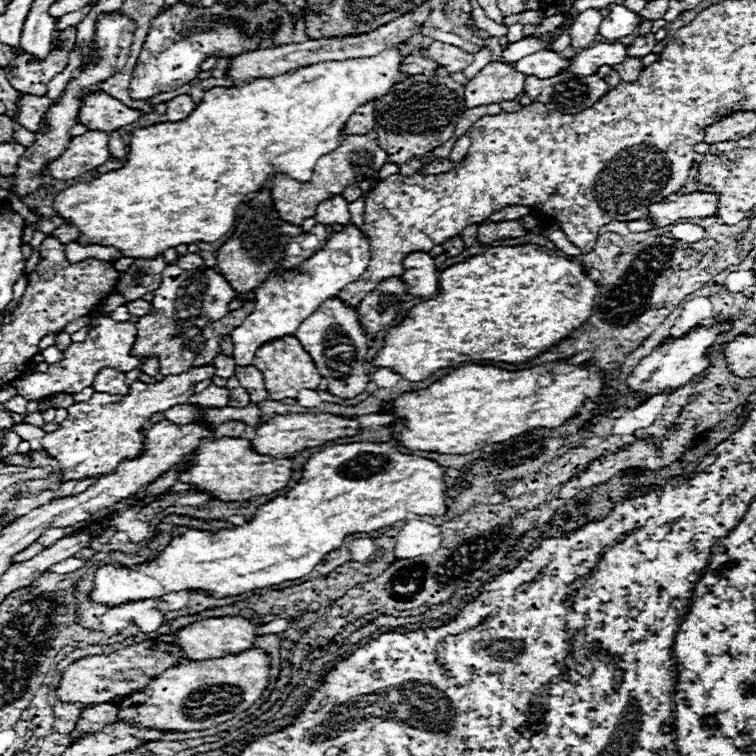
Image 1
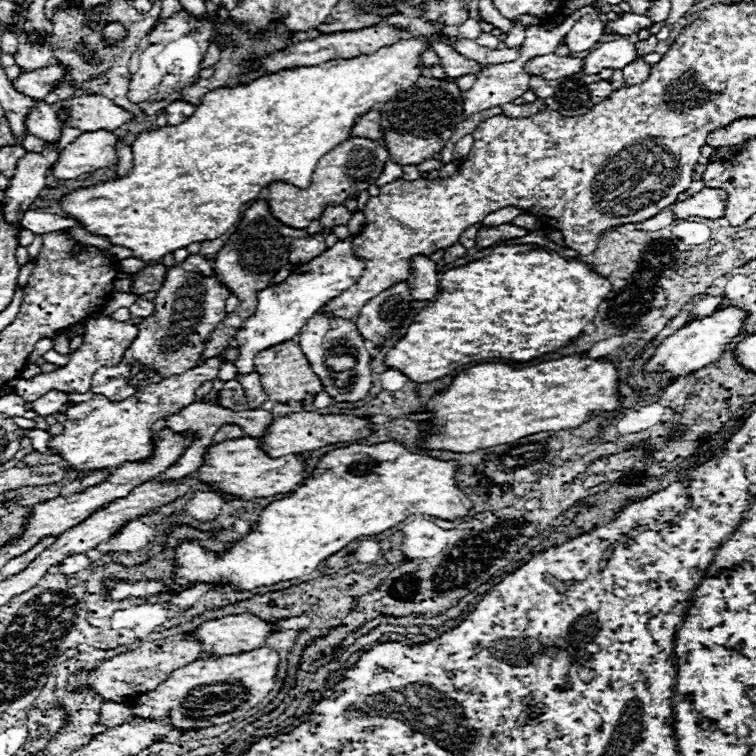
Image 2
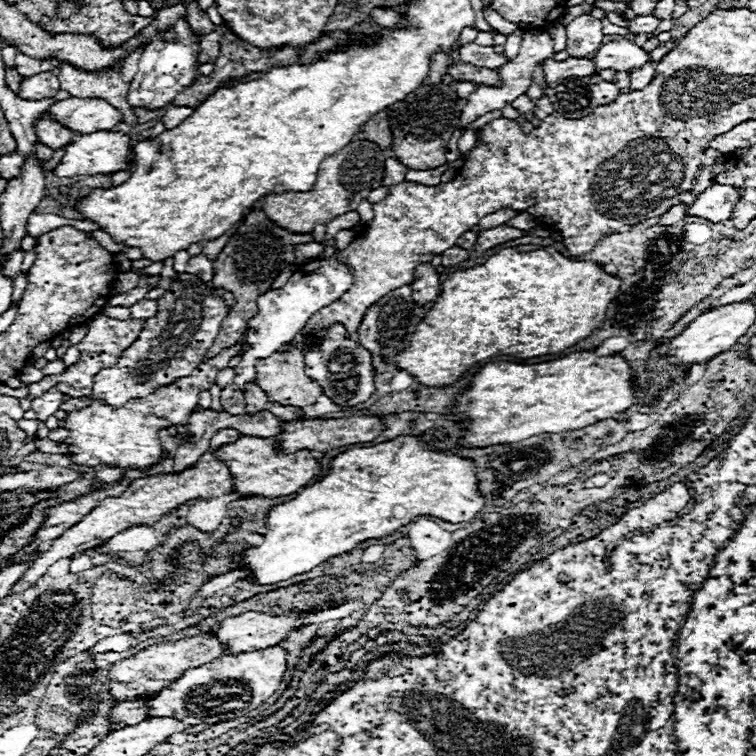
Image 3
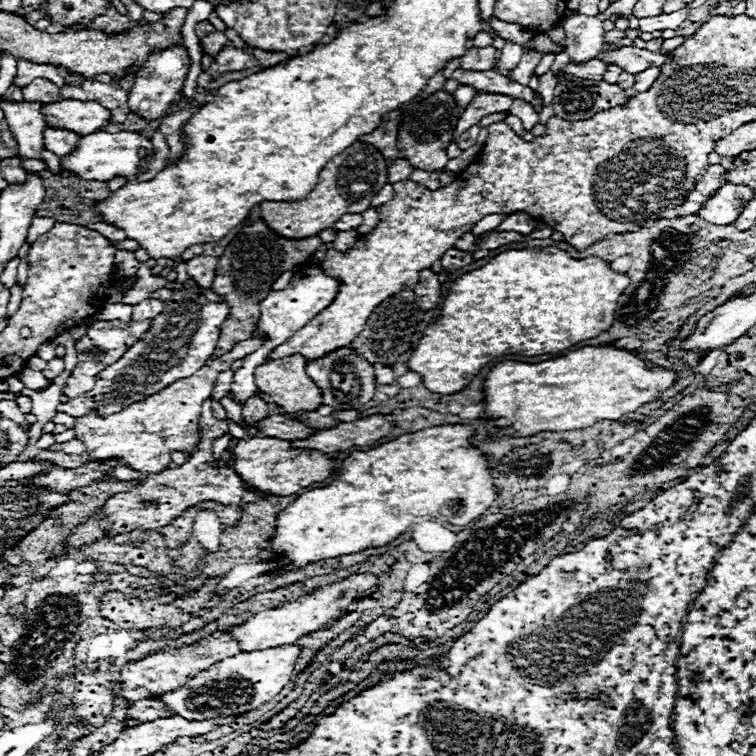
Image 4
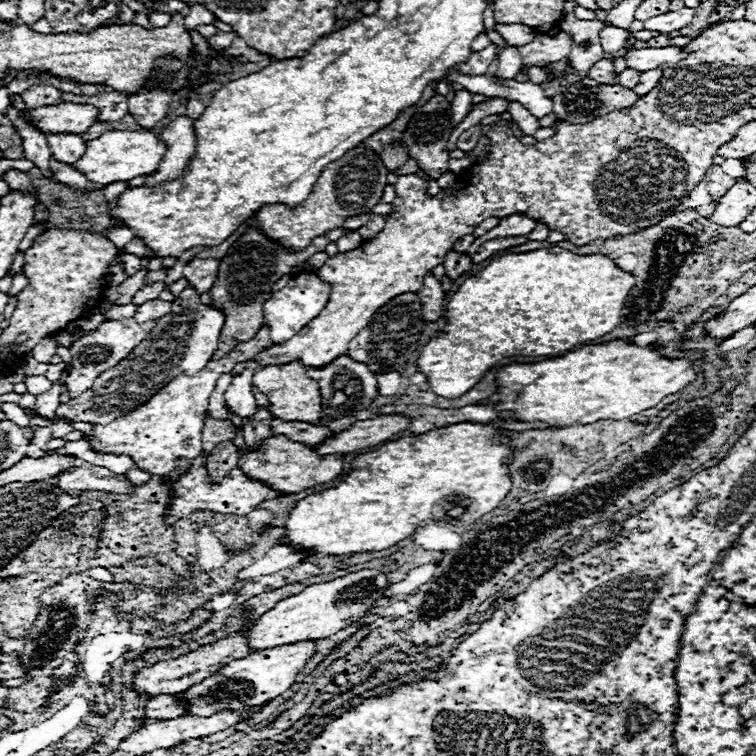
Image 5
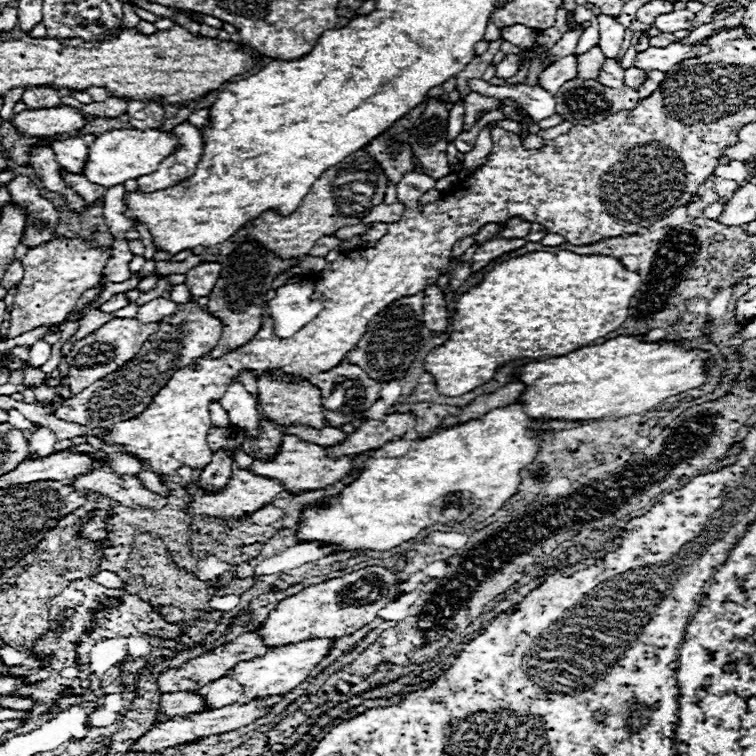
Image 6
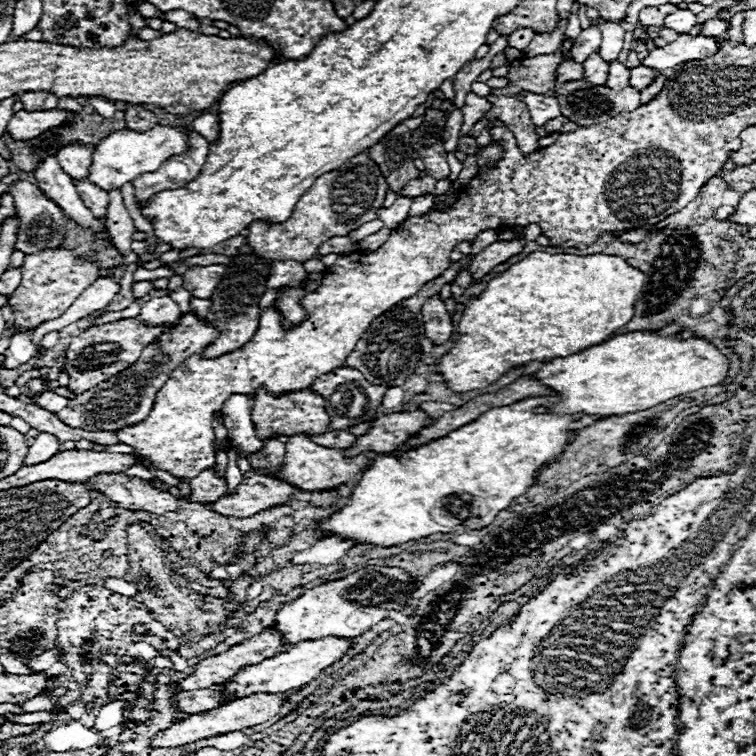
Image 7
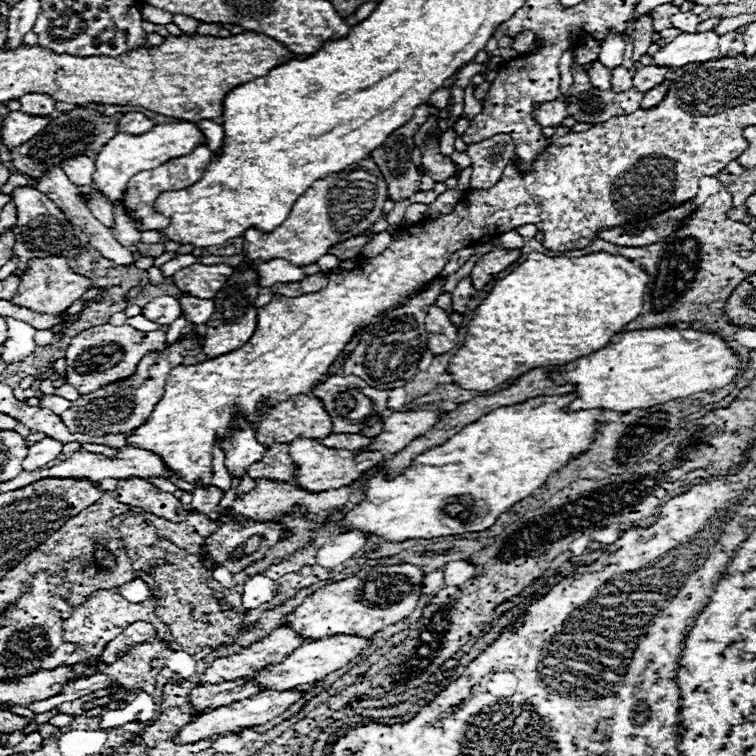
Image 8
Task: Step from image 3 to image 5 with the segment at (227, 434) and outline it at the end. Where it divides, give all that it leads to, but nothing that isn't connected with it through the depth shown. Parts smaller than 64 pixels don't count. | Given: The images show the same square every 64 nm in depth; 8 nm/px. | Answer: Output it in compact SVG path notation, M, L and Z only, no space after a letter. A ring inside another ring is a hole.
M224 440L220 442L208 456L208 474L212 480L224 478L230 470L234 470L238 464L238 448L234 442Z

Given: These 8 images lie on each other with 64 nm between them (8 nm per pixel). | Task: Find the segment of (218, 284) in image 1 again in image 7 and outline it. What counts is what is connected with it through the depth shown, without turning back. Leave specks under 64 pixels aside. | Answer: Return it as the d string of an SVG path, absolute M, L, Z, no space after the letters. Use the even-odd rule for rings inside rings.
M186 312L182 318L178 318L178 322L164 324L164 332L160 334L160 340L144 348L136 364L108 378L104 384L98 384L96 388L90 388L88 392L72 398L68 406L56 414L60 416L60 420L64 420L64 424L84 430L118 430L122 426L142 422L152 410L156 394L166 384L172 370L176 370L192 354L204 352L204 348L208 348L208 344L212 344L216 336L220 336L216 326L208 324L206 320L200 320L194 312Z

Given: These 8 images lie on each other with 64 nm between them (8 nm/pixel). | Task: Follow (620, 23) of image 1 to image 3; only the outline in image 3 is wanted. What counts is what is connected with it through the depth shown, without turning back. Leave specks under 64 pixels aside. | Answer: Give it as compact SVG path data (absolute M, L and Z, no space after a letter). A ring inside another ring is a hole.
M636 16L632 22L628 22L626 28L630 32L634 32L634 34L642 34L642 32L650 34L650 32L654 32L658 28L658 24L660 24L660 20L654 18L654 16Z

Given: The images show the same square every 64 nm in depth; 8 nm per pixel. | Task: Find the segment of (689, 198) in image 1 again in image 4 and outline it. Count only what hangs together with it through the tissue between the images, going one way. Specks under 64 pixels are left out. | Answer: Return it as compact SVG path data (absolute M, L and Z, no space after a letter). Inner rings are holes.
M724 184L704 202L696 214L712 224L732 224L752 194L754 190L748 186Z

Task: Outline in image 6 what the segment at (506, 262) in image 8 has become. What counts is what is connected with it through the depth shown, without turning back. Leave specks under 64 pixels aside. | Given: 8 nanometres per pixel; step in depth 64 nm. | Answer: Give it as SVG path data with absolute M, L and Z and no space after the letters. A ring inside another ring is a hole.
M494 238L494 240L488 240L484 242L482 246L478 246L470 266L474 272L482 270L484 266L488 266L492 260L496 260L498 256L510 252L510 250L516 250L520 246L524 246L526 240L524 238L512 238L512 240L506 240L506 238Z

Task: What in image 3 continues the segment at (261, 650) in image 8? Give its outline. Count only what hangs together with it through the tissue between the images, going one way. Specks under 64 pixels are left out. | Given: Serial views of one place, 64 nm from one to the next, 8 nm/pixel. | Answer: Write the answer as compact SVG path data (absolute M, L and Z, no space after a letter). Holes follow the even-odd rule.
M192 636L184 640L174 640L174 642L160 642L146 646L138 654L124 658L120 662L114 662L108 668L108 680L106 680L106 690L114 700L136 700L144 696L152 696L172 684L184 670L202 666L218 656L224 656L226 652L220 648L218 640L208 638L208 636Z

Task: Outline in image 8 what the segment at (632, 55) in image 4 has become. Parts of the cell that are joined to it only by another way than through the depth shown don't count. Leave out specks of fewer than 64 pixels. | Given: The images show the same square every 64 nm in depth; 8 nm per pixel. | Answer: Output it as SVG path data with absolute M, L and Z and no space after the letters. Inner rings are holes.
M702 32L702 34L680 34L668 46L660 48L652 56L654 64L682 66L690 62L708 62L718 56L718 34Z

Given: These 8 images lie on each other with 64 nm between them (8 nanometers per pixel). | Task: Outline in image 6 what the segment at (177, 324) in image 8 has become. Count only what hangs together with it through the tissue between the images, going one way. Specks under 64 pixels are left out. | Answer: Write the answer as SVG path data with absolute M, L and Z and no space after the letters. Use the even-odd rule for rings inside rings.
M185 284L173 286L170 292L170 299L177 304L184 304L190 299L190 292Z

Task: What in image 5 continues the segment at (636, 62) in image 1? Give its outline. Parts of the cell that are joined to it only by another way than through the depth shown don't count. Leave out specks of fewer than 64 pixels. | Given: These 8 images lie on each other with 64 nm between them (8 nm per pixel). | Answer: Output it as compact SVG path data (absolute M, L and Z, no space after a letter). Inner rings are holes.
M660 68L646 70L646 72L640 74L640 84L636 84L636 88L632 88L632 90L634 90L638 96L644 96L644 94L648 94L648 92L658 84L660 76L662 76L662 70L660 70Z

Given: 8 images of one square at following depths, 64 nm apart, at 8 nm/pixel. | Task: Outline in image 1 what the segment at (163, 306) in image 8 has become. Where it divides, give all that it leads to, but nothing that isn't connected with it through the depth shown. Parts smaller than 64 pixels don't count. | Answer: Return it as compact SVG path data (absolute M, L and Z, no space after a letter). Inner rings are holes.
M132 300L132 302L128 302L126 304L128 306L128 312L130 312L130 316L146 316L148 312L150 312L150 302L146 302L146 300Z

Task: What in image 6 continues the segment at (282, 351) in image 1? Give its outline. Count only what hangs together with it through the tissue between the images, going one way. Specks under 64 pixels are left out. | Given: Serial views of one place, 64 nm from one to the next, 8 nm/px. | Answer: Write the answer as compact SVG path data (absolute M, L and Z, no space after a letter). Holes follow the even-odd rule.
M266 372L256 378L258 382L258 404L262 408L262 414L276 422L278 426L292 426L292 424L306 424L312 428L326 426L326 418L322 414L322 396L320 390L310 384L308 380L294 380L292 376L284 372Z

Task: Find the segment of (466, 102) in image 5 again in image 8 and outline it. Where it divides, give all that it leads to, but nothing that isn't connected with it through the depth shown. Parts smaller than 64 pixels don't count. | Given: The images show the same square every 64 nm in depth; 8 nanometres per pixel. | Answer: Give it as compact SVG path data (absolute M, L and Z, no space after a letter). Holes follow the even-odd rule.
M452 126L452 128L448 128L448 130L442 134L442 138L440 138L440 150L442 150L444 156L450 156L450 154L454 152L454 142L456 142L456 130L454 130L454 126Z

